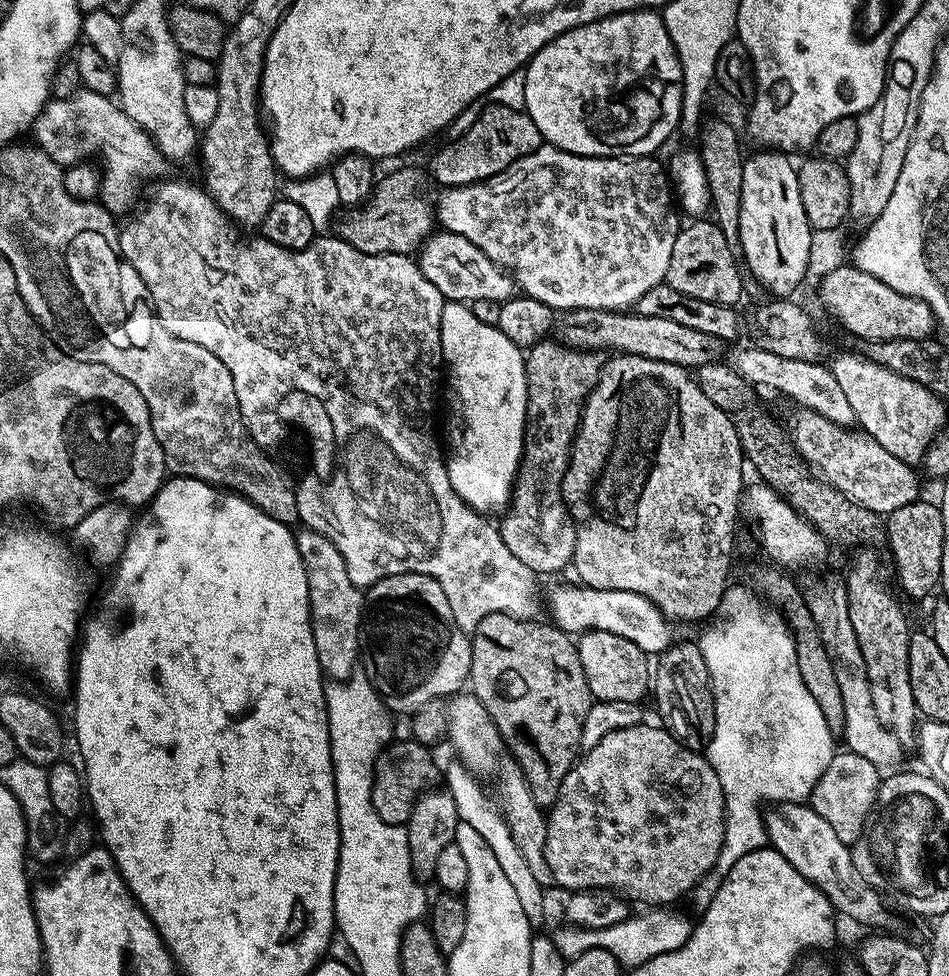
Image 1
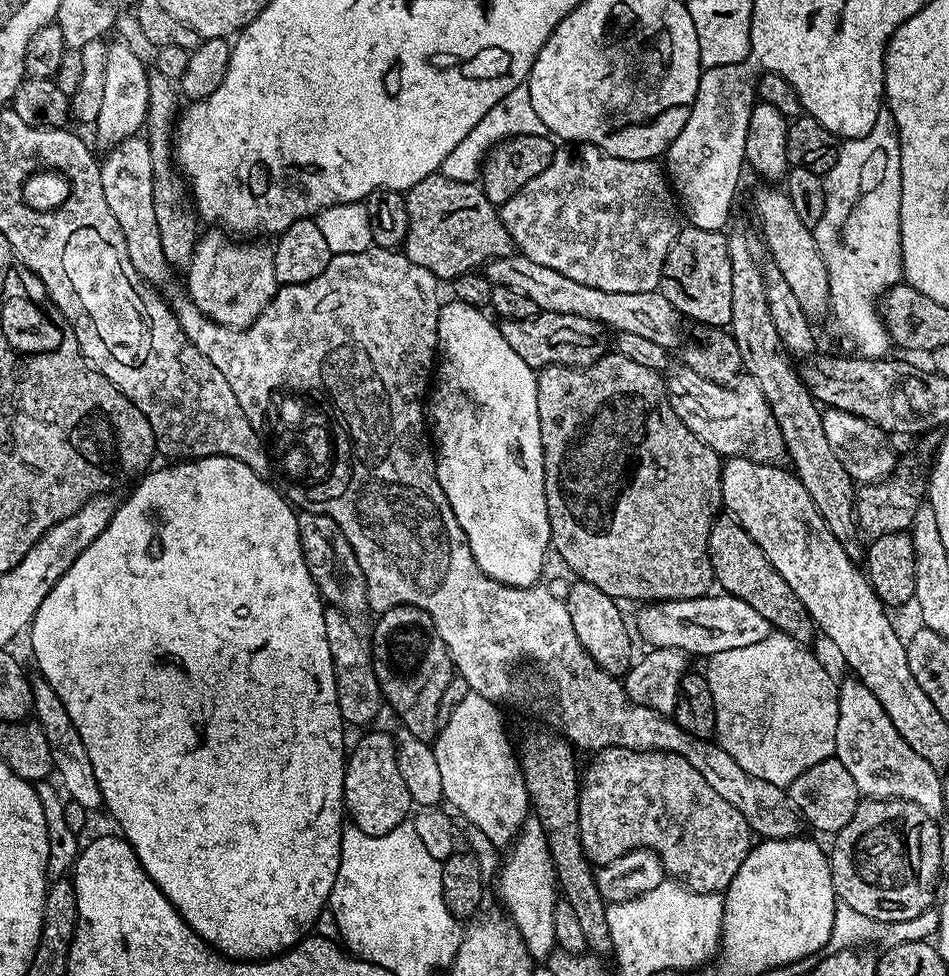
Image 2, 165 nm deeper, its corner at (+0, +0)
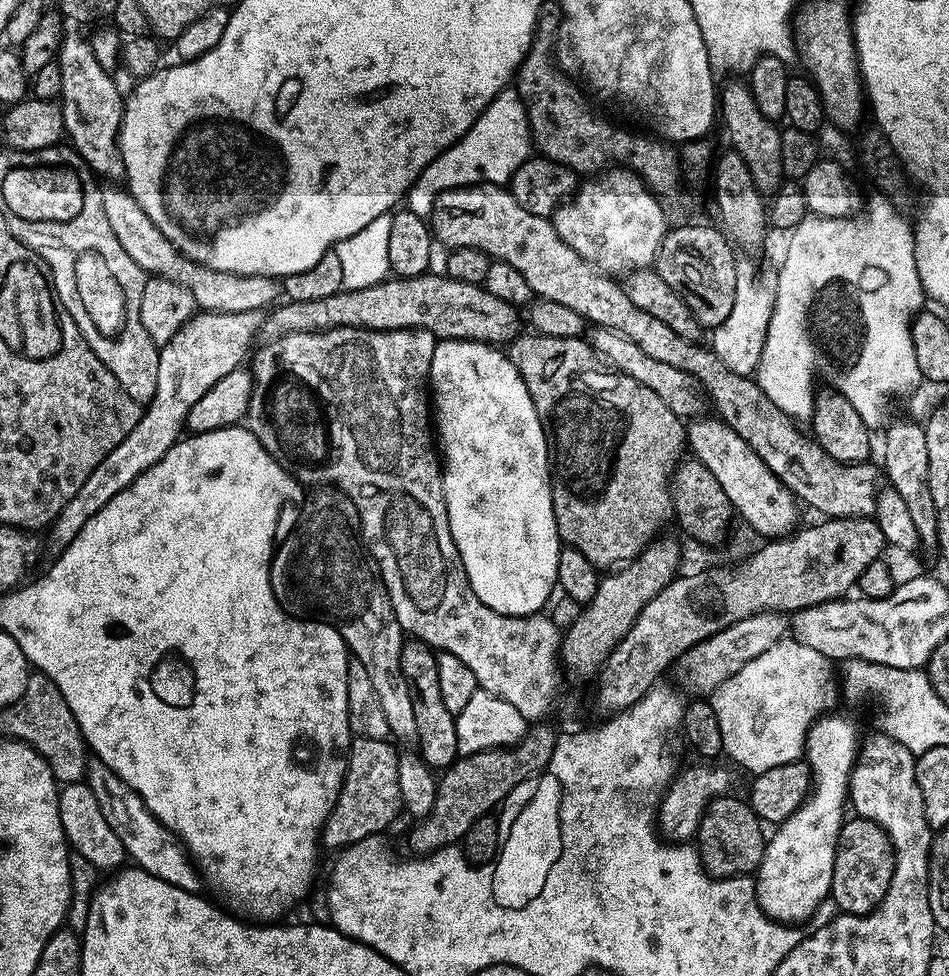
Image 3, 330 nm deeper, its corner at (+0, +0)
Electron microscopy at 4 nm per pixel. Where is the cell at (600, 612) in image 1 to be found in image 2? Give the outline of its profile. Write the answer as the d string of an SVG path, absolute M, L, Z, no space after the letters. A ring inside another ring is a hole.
M709 594L685 600L657 600L643 605L634 620L634 628L652 648L677 648L689 657L707 658L722 650L738 650L762 642L774 629L758 610L754 610L742 598L727 594Z

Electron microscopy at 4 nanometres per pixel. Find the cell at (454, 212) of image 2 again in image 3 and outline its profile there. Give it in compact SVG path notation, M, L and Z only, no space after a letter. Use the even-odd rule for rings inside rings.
M482 184L470 188L452 188L448 192L441 192L432 207L430 227L433 237L439 243L441 240L446 246L445 249L477 248L492 260L510 262L510 266L514 266L514 270L519 270L522 278L526 278L530 290L539 299L570 306L571 310L580 314L589 325L614 330L618 334L630 338L630 342L634 342L634 346L638 346L638 350L646 350L646 354L650 354L650 358L655 358L657 362L666 362L666 366L678 366L678 370L686 370L686 374L690 374L700 383L711 407L712 404L716 407L715 415L719 419L725 420L749 444L754 450L754 454L758 454L758 458L762 458L762 462L766 462L766 466L770 466L772 473L791 490L792 495L801 505L809 504L814 511L821 512L819 515L824 518L868 518L875 513L878 491L877 465L875 468L872 462L843 464L830 458L830 454L826 454L826 450L822 450L822 446L816 439L808 434L803 436L796 429L799 428L797 421L782 410L778 410L778 406L774 406L774 402L770 402L770 398L766 398L766 394L752 376L743 376L728 370L722 359L712 352L711 347L702 348L703 346L699 343L681 338L660 319L651 317L641 307L634 306L619 279L606 276L603 272L596 271L591 264L587 264L578 253L570 250L570 246L566 246L566 242L562 242L562 238L556 233L555 225L549 217L530 214L530 210L522 210L522 206L518 206L518 202L507 187Z

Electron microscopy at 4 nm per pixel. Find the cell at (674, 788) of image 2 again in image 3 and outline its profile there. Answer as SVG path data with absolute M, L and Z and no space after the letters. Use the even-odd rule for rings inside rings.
M736 794L711 800L704 810L704 817L700 819L699 828L696 829L695 847L704 869L712 876L747 876L755 873L764 857L766 832L764 836L762 821L751 804L741 797L740 800Z

